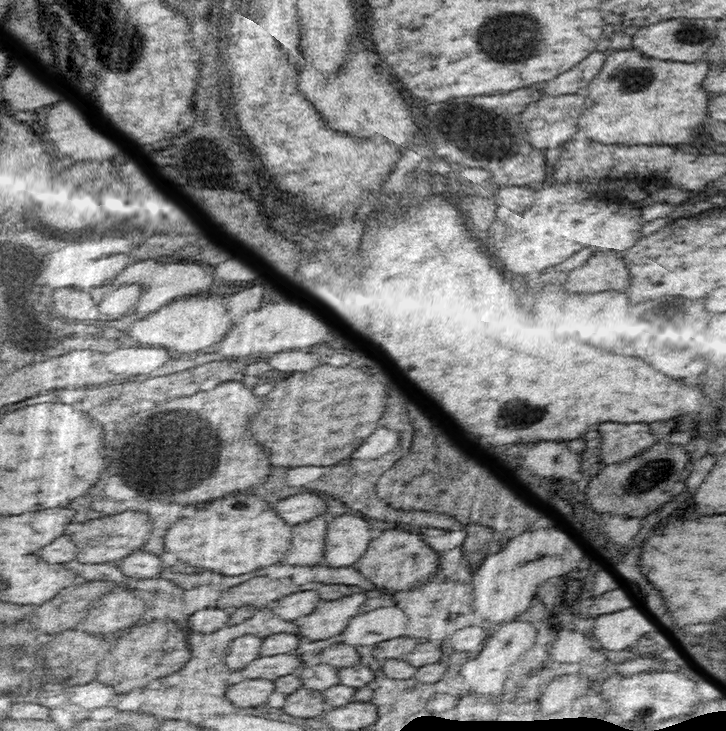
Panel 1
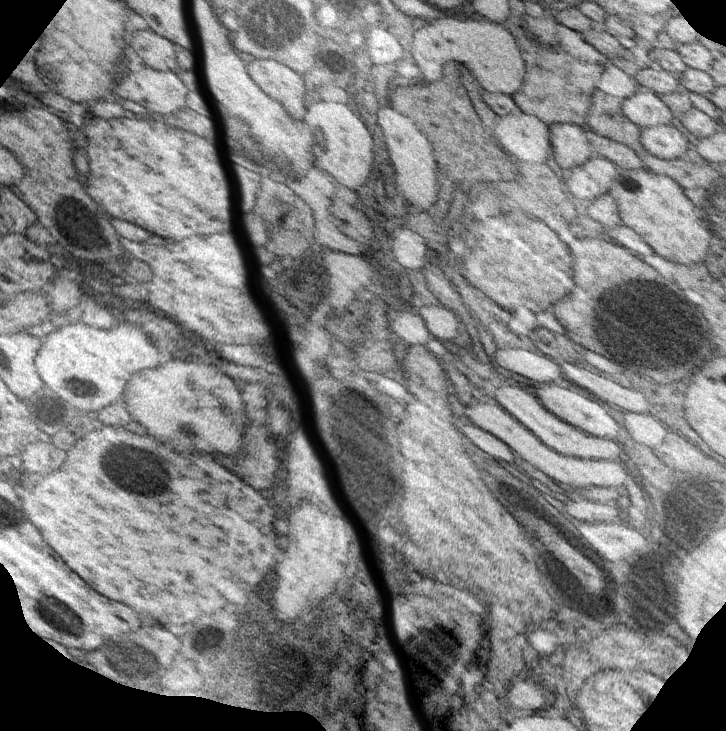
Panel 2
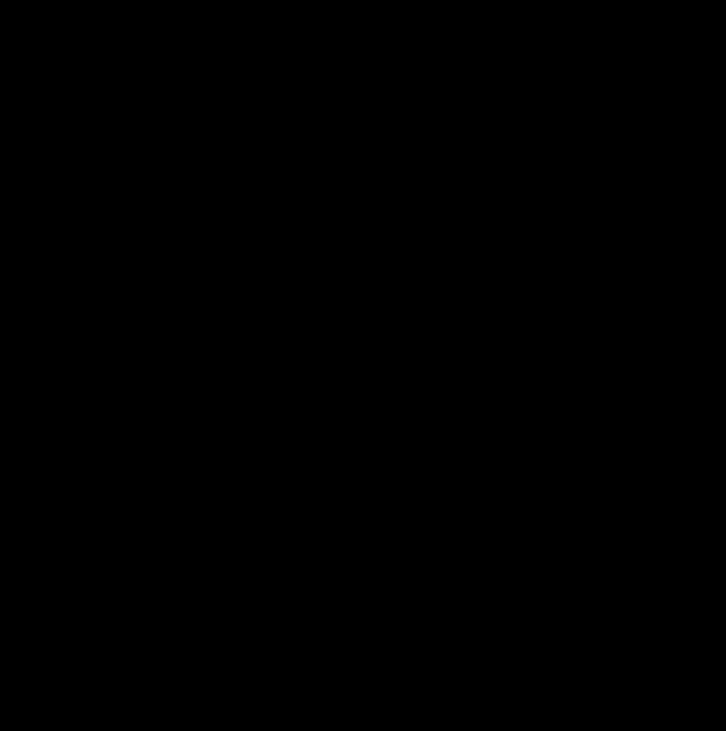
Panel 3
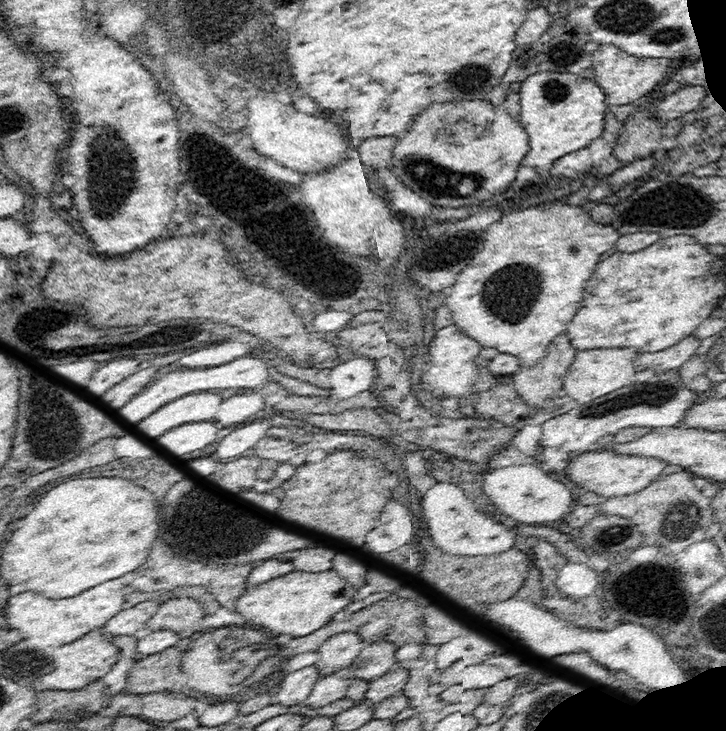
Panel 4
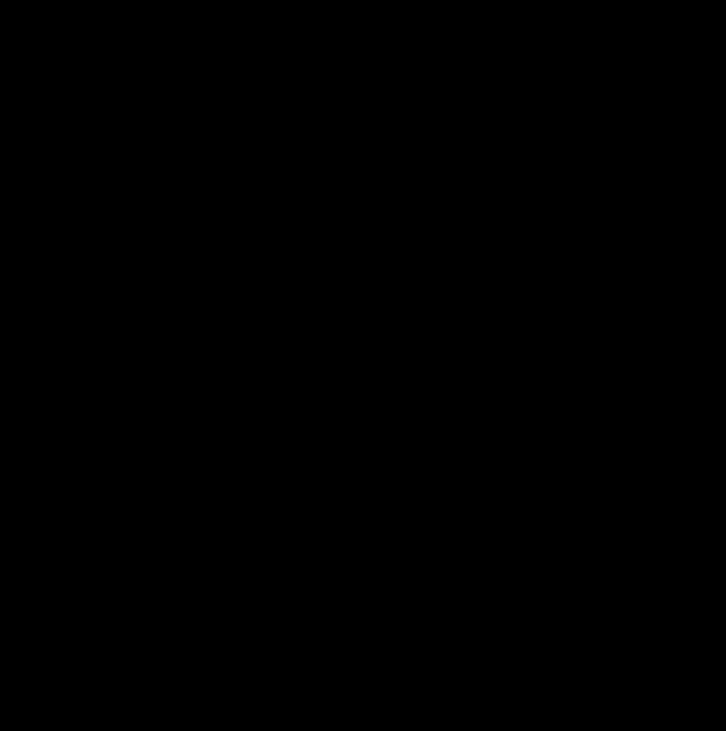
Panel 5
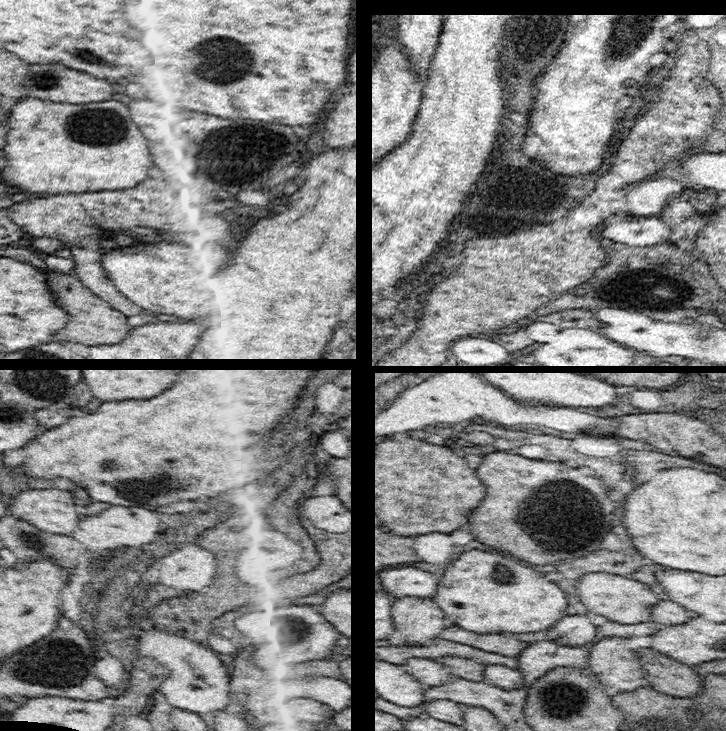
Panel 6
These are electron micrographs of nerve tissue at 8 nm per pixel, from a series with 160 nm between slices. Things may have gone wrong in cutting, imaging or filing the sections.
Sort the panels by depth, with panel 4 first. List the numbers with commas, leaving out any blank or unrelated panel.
4, 2, 1, 6

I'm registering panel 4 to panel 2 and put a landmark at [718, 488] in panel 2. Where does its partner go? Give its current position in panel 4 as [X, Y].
[49, 457]

